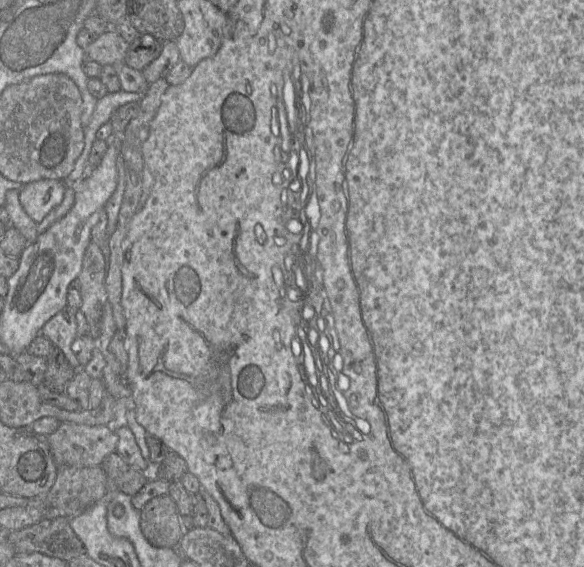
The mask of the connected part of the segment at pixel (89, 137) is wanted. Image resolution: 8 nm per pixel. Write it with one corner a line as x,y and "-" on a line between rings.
124,90
111,93
97,101
89,124
84,128
84,149
89,149
89,153
95,142
96,132
103,125
109,122
113,112
120,106
129,102
140,102
143,94
126,92

